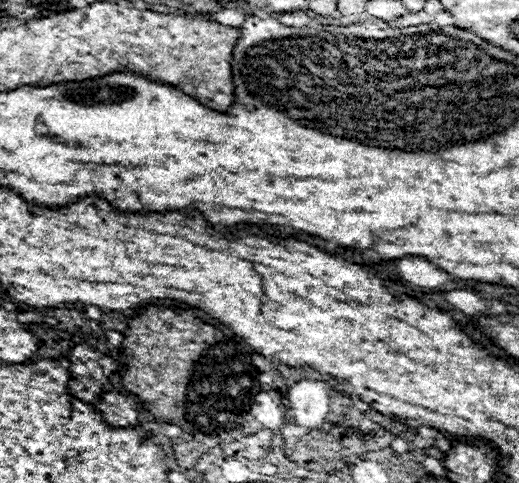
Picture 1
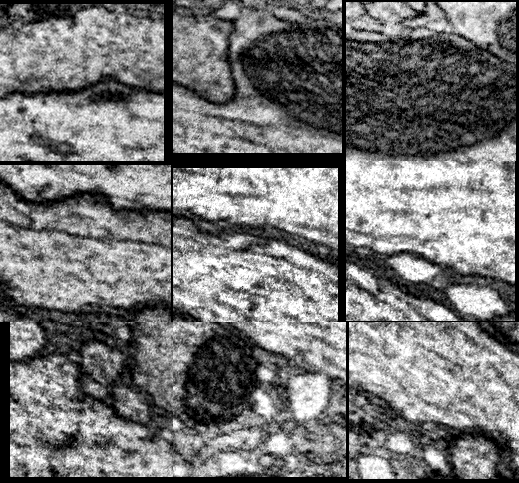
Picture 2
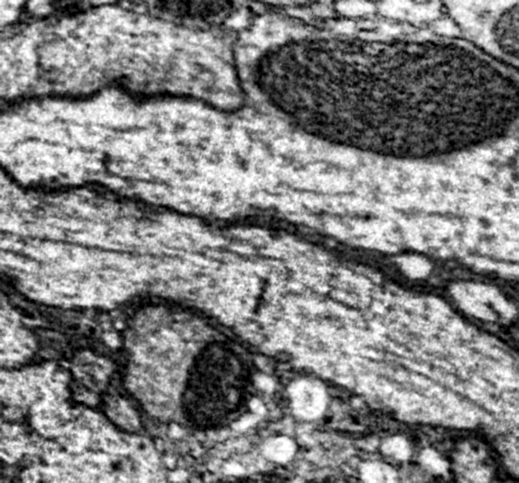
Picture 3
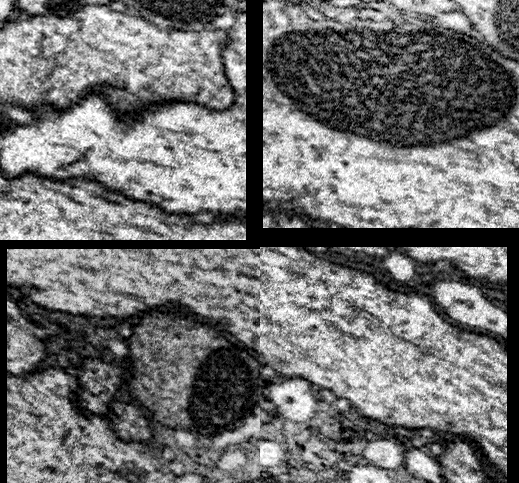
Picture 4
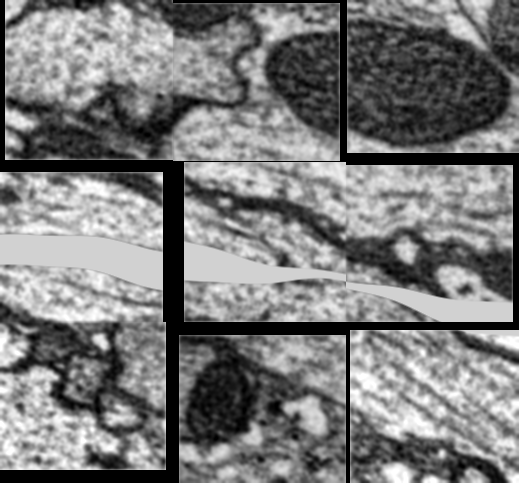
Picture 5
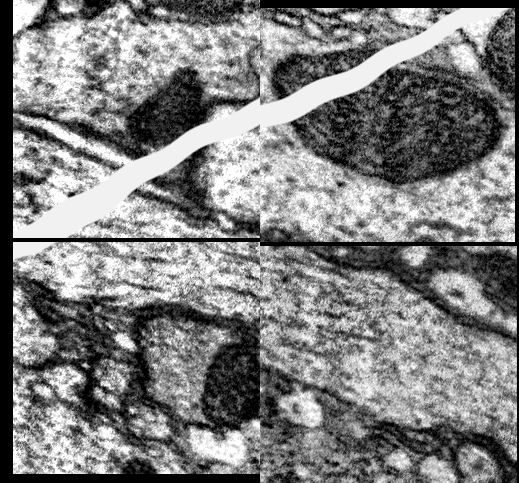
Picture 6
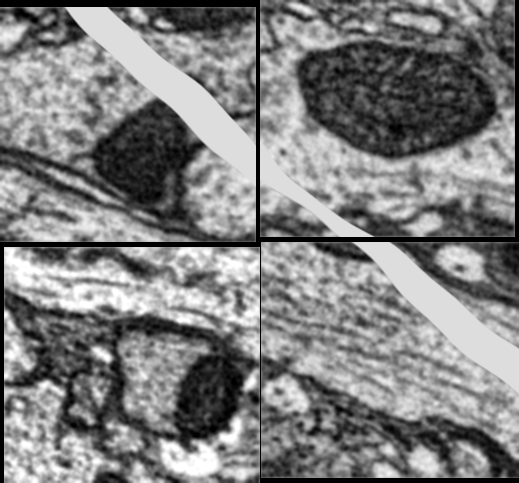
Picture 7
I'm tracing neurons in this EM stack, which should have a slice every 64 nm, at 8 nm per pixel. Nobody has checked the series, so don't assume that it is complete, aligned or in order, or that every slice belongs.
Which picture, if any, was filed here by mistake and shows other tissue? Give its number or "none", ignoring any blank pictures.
none

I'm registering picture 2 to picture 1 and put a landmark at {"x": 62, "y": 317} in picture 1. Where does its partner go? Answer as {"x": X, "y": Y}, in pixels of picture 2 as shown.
{"x": 60, "y": 320}

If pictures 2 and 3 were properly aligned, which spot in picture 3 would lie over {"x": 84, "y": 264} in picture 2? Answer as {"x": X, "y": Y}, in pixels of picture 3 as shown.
{"x": 86, "y": 261}

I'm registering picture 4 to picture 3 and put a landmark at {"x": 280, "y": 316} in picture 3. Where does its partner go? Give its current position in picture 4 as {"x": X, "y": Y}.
{"x": 268, "y": 321}

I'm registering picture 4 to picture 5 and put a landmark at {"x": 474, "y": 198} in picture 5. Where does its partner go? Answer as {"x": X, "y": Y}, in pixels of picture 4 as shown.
{"x": 483, "y": 190}

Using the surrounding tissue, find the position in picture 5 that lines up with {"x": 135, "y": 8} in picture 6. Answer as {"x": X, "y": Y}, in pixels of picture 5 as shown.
{"x": 130, "y": 10}

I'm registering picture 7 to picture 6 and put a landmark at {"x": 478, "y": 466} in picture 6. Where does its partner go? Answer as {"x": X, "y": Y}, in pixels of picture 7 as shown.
{"x": 466, "y": 463}

